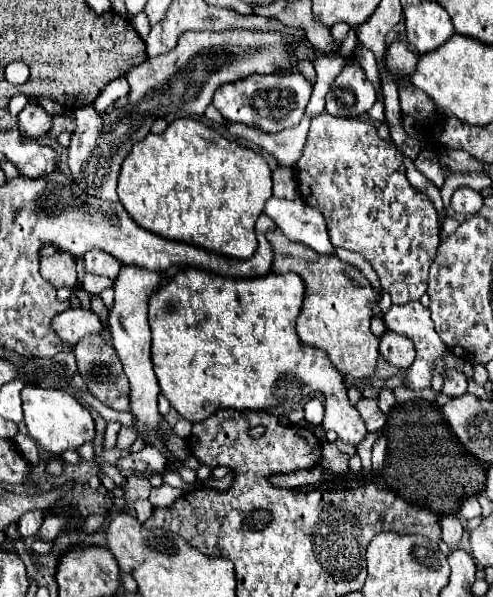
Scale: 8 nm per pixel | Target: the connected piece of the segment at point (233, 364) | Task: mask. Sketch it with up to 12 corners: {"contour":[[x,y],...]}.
{"contour":[[180,271],[148,301],[162,395],[188,421],[322,393],[366,425],[296,335],[296,273]]}

